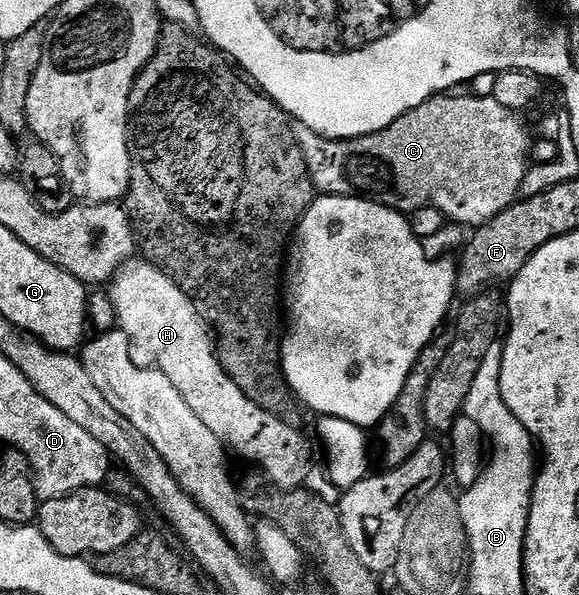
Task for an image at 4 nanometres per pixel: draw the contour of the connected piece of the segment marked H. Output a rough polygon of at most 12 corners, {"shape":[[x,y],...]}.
{"shape":[[133,260],[119,332],[275,488],[305,484],[301,430],[220,366],[194,303]]}

